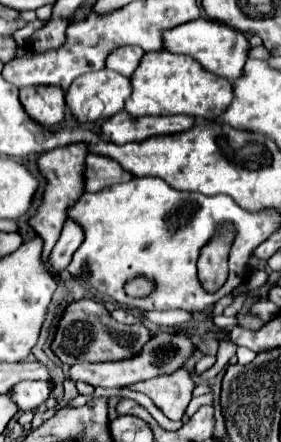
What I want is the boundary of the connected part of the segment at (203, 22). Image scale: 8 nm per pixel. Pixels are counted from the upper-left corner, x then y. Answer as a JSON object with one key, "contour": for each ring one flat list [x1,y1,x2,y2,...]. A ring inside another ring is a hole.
{"contour":[[196,18,192,22,184,22,176,28,164,30,162,40,164,40,164,50,168,50,172,54,192,56,196,62,200,62,200,66,204,70,218,74,222,78,228,78,228,80,234,80,242,74,242,66,246,62,246,52,250,48,250,44,242,32,228,28,226,24,206,20,206,18]]}

